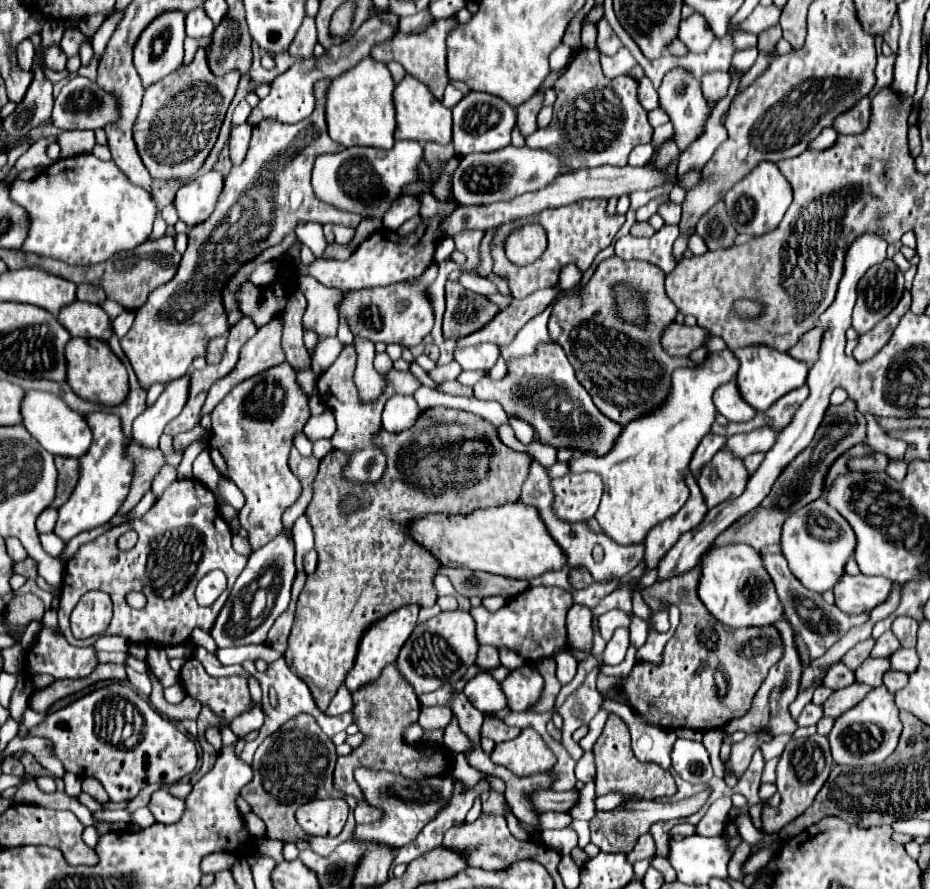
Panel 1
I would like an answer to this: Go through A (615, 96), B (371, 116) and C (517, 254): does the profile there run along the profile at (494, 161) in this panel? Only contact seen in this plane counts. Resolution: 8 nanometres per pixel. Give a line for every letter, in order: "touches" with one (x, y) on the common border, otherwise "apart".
A: touches (551, 153)
B: apart
C: apart

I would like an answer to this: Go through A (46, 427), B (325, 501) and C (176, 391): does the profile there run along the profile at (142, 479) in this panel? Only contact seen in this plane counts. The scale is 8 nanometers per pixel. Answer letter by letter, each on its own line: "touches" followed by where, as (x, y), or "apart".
A: apart
B: apart
C: touches (143, 445)

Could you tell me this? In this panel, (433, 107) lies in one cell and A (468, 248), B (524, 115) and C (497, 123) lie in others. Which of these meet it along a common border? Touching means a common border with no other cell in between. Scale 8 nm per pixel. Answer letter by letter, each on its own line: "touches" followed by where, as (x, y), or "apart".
A: apart
B: apart
C: touches (452, 125)

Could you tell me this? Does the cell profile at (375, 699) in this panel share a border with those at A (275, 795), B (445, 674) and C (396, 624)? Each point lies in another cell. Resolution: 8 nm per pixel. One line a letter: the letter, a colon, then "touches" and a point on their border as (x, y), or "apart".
A: touches (333, 780)
B: touches (406, 680)
C: touches (375, 678)

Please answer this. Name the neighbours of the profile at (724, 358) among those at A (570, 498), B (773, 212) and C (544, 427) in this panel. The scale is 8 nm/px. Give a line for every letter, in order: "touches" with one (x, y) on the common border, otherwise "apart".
A: touches (602, 482)
B: apart
C: touches (611, 445)

